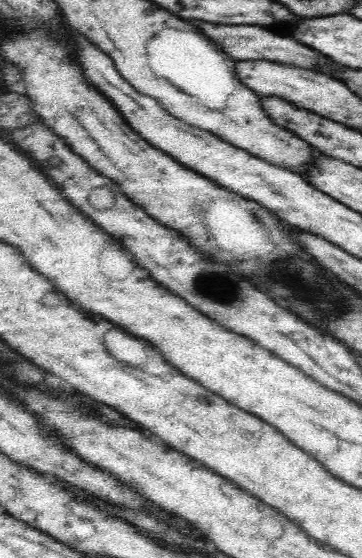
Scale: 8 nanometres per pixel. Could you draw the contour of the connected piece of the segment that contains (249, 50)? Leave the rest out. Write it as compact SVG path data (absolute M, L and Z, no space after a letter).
M198 20L194 21L193 25L198 25L206 38L222 48L222 51L229 55L232 63L266 61L311 70L334 80L339 79L339 75L335 75L339 73L339 67L335 65L332 58L299 43L288 34L280 34L254 26L212 26L212 23L202 23Z

